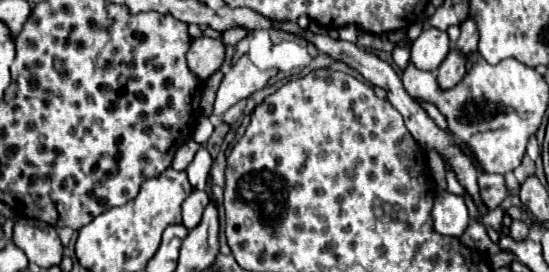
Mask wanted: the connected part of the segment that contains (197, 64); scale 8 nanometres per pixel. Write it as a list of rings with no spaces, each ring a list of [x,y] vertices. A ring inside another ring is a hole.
[[[204,36],[196,38],[192,40],[192,46],[188,48],[186,60],[188,60],[188,68],[200,80],[208,80],[222,66],[224,44],[214,38],[204,38]]]

